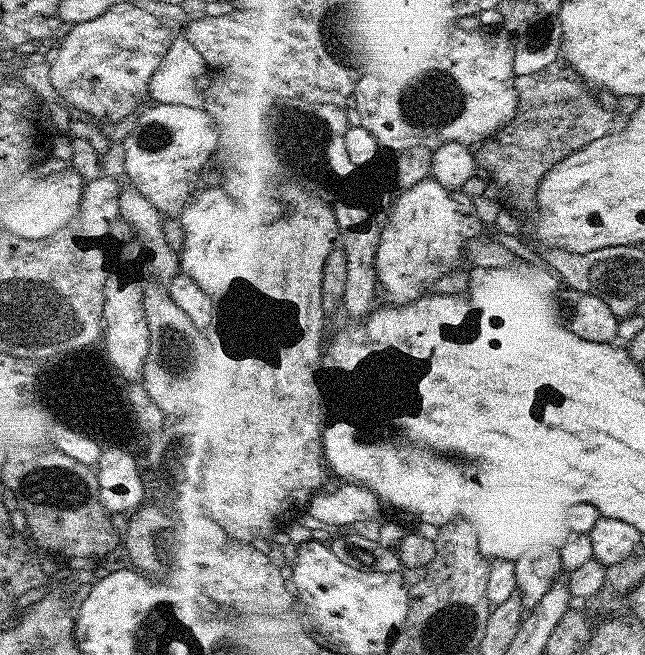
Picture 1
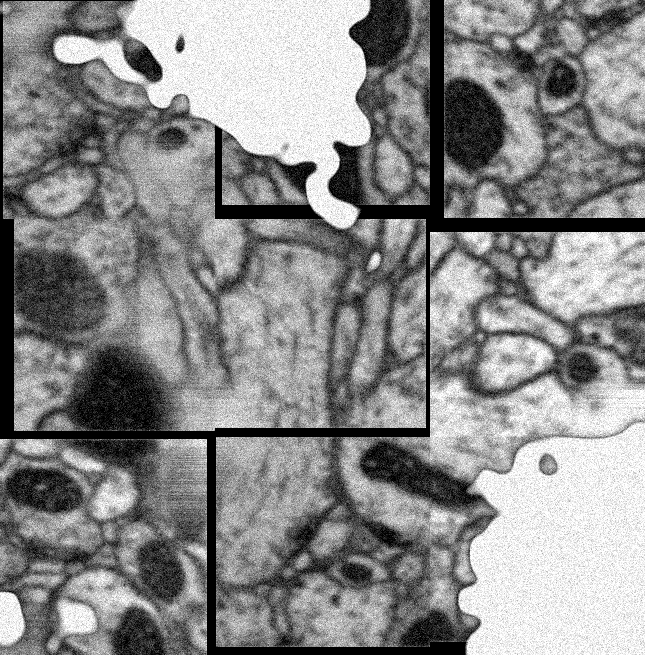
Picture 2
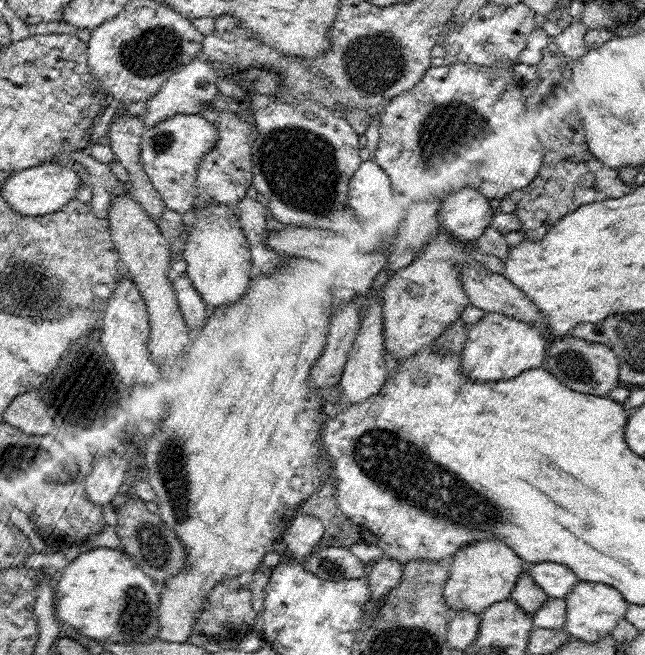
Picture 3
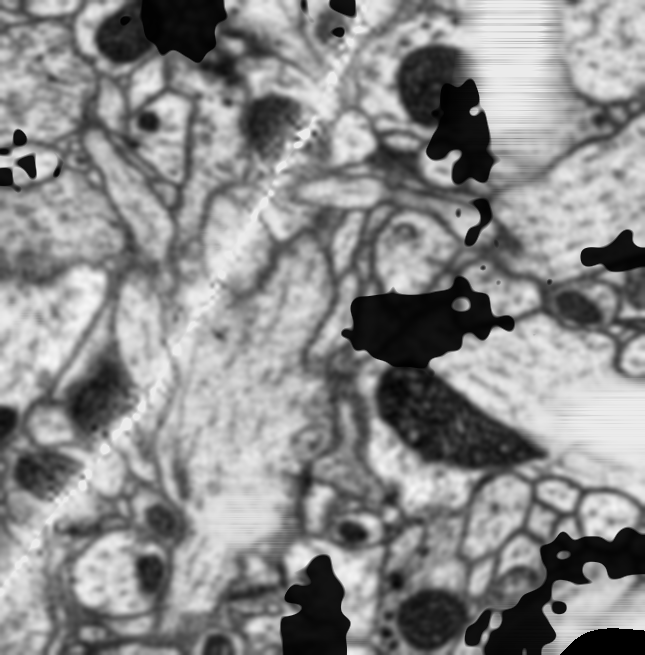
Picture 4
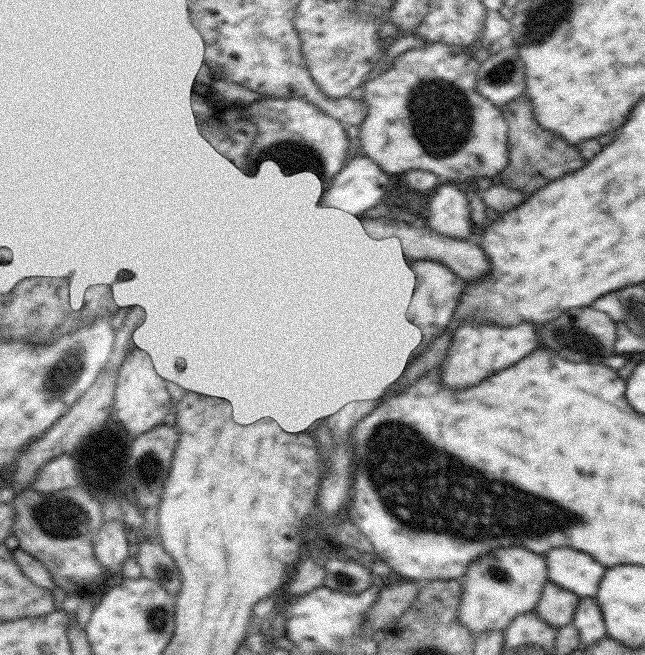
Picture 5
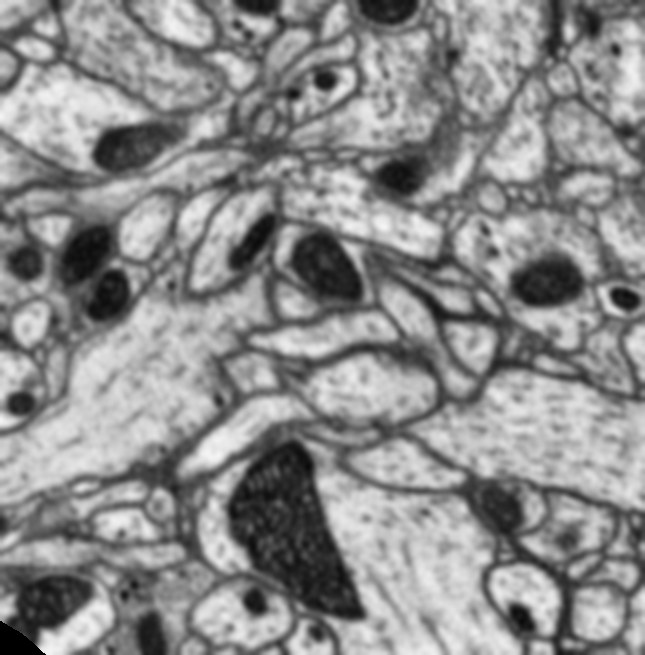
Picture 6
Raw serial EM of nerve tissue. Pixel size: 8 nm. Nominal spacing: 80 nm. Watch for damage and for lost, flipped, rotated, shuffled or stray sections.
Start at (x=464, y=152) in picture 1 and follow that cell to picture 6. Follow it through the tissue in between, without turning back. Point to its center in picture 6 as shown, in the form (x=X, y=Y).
(x=476, y=345)

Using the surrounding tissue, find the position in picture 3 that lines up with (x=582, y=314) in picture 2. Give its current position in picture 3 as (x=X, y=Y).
(x=576, y=312)

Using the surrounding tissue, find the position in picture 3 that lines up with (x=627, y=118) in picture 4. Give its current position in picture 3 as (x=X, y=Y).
(x=633, y=184)

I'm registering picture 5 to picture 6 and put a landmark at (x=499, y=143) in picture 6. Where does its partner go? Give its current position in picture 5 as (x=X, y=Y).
(x=317, y=77)

